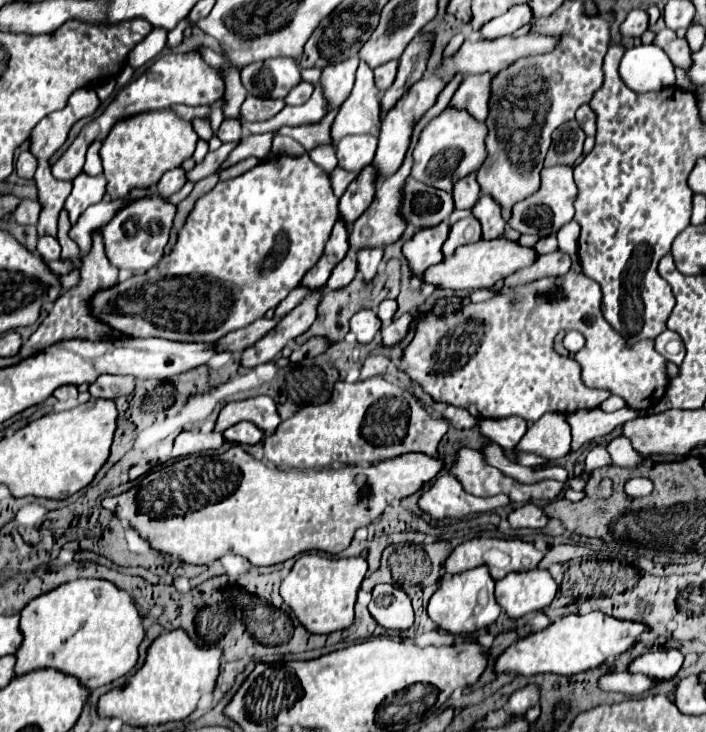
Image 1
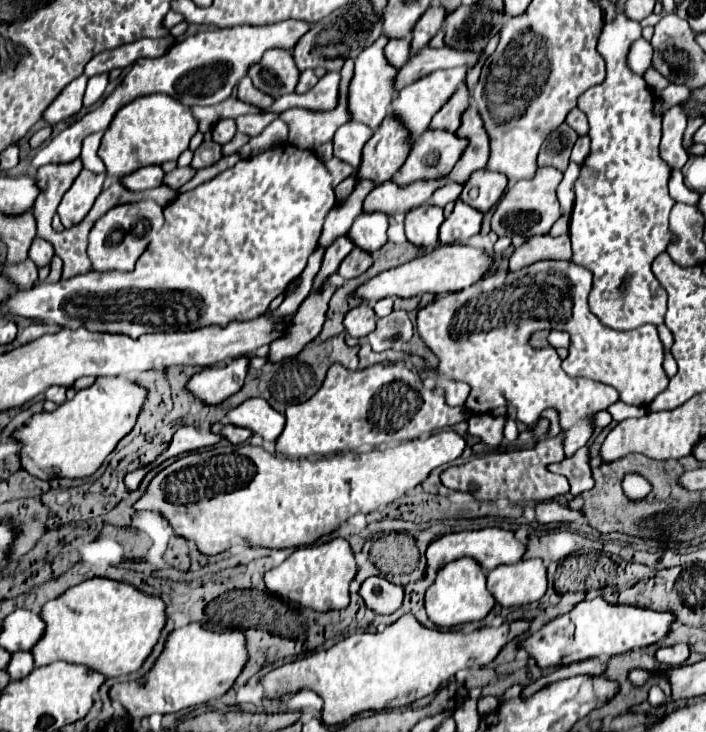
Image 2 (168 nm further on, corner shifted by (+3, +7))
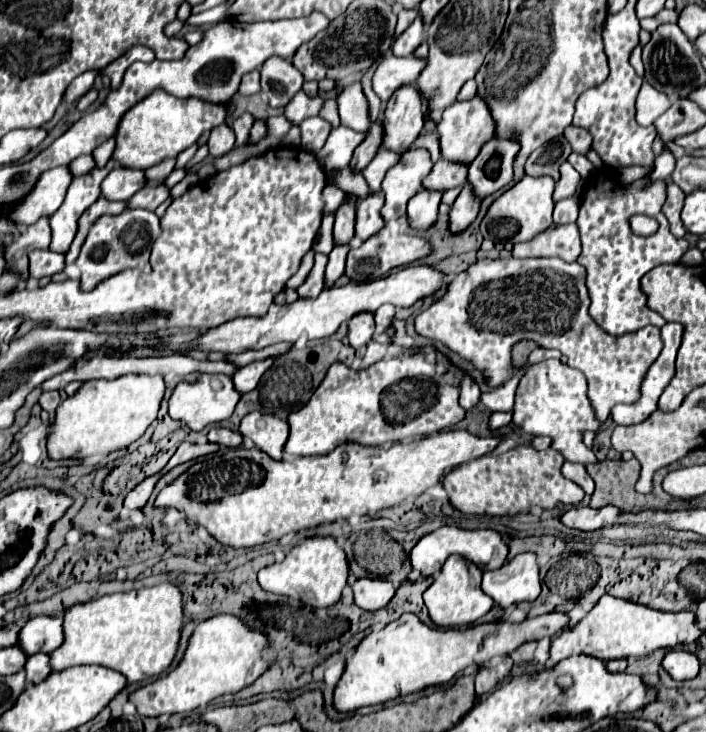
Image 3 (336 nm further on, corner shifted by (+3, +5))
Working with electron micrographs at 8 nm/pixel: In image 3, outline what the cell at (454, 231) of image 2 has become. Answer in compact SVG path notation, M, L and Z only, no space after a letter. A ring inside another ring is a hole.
M466 182L462 192L458 194L456 202L452 204L452 210L450 210L450 230L454 234L466 230L474 222L474 218L478 216L478 206L480 206L480 198L474 198L474 192L470 190L470 184Z

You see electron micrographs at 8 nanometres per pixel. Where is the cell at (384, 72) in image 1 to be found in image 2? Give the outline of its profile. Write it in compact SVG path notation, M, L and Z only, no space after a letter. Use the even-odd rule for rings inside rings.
M390 40L384 48L386 52L386 60L390 60L390 66L394 68L402 68L402 64L406 64L406 60L410 58L410 40Z

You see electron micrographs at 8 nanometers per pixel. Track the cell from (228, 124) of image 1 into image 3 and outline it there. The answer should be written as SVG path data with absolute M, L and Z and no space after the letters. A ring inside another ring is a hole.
M220 124L218 128L214 128L210 132L210 140L208 140L208 148L210 148L210 156L220 158L224 154L228 154L234 148L234 132L228 124Z

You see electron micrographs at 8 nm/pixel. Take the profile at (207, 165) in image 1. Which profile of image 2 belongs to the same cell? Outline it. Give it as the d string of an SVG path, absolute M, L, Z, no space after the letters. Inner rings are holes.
M192 166L176 168L176 170L172 170L172 172L168 172L168 174L164 176L164 184L172 186L172 188L180 188L180 186L184 186L188 180L192 180L194 174L196 174L196 168L192 168Z

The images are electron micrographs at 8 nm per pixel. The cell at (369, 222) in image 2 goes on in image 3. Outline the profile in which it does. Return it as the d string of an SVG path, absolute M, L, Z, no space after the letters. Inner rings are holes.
M370 192L366 198L362 198L358 202L358 208L356 208L356 236L360 240L368 240L370 236L374 236L384 226L384 220L380 216L382 202L384 202L382 192Z

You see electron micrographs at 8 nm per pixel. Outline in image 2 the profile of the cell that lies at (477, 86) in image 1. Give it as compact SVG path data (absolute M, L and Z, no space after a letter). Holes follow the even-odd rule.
M462 82L454 92L454 96L450 96L450 100L434 114L430 128L444 128L456 132L458 124L462 122L462 112L466 112L468 106L470 106L470 92L466 82Z

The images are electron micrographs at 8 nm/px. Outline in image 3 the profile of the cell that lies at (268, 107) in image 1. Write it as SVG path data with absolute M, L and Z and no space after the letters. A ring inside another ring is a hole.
M254 70L254 72L250 72L250 74L244 74L244 76L242 76L242 82L240 82L240 90L238 90L238 92L240 92L240 94L244 94L244 96L260 92L260 72L258 72L258 70Z

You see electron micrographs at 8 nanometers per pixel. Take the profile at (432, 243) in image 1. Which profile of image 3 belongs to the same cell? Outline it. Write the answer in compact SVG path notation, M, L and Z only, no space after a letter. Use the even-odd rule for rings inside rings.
M422 188L410 202L408 202L408 218L414 230L428 230L438 218L438 204L442 192Z

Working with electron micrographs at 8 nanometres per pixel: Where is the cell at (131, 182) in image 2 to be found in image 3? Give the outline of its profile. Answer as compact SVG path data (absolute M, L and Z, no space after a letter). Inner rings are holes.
M118 166L102 180L102 196L106 200L130 200L142 186L144 186L142 170Z

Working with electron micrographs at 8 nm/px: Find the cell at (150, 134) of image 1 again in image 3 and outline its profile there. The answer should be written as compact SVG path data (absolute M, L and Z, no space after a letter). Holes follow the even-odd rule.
M154 90L122 116L116 132L114 160L128 168L146 170L164 158L176 158L184 148L196 144L204 132L220 126L224 122L224 116L226 104L206 102L200 98L180 100L164 90Z

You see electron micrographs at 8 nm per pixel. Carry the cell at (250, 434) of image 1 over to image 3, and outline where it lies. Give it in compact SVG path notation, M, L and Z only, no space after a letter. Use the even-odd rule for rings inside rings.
M212 428L208 432L208 442L216 442L228 448L238 448L242 444L242 434L240 432L232 432L228 428Z

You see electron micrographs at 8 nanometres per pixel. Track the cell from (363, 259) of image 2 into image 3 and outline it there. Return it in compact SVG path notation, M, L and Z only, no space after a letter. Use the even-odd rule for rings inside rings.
M384 226L378 234L374 234L374 238L368 238L358 248L352 248L348 252L346 274L354 282L370 282L370 280L384 278L386 274L390 274L392 268L408 266L408 264L412 264L420 258L426 258L430 254L432 254L432 246L428 244L428 240L424 240L420 236L410 236L410 234L392 234L390 228Z

